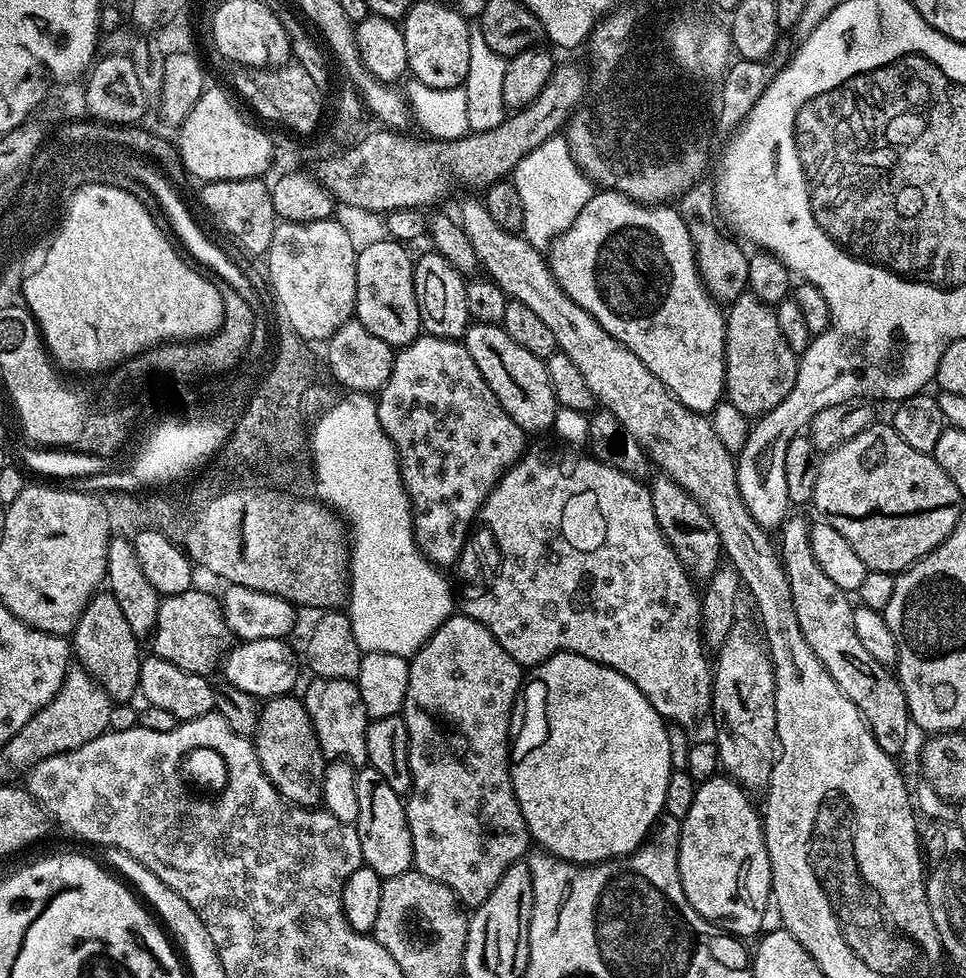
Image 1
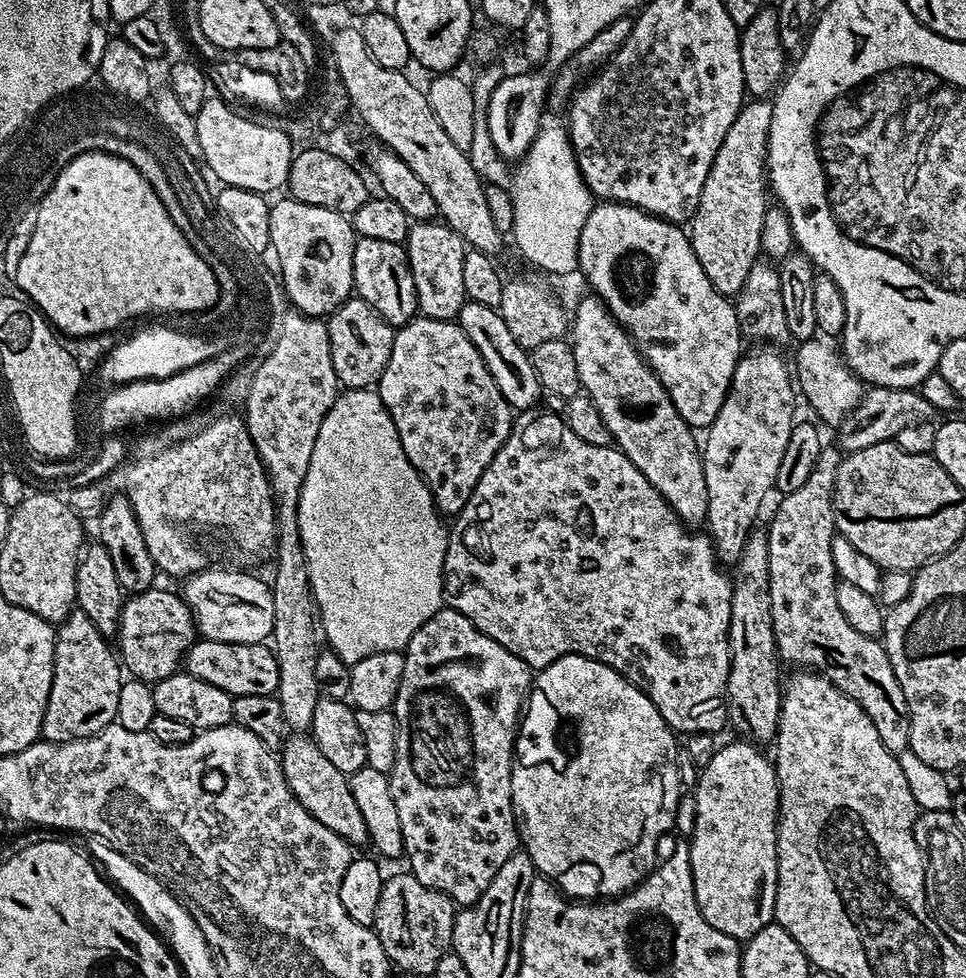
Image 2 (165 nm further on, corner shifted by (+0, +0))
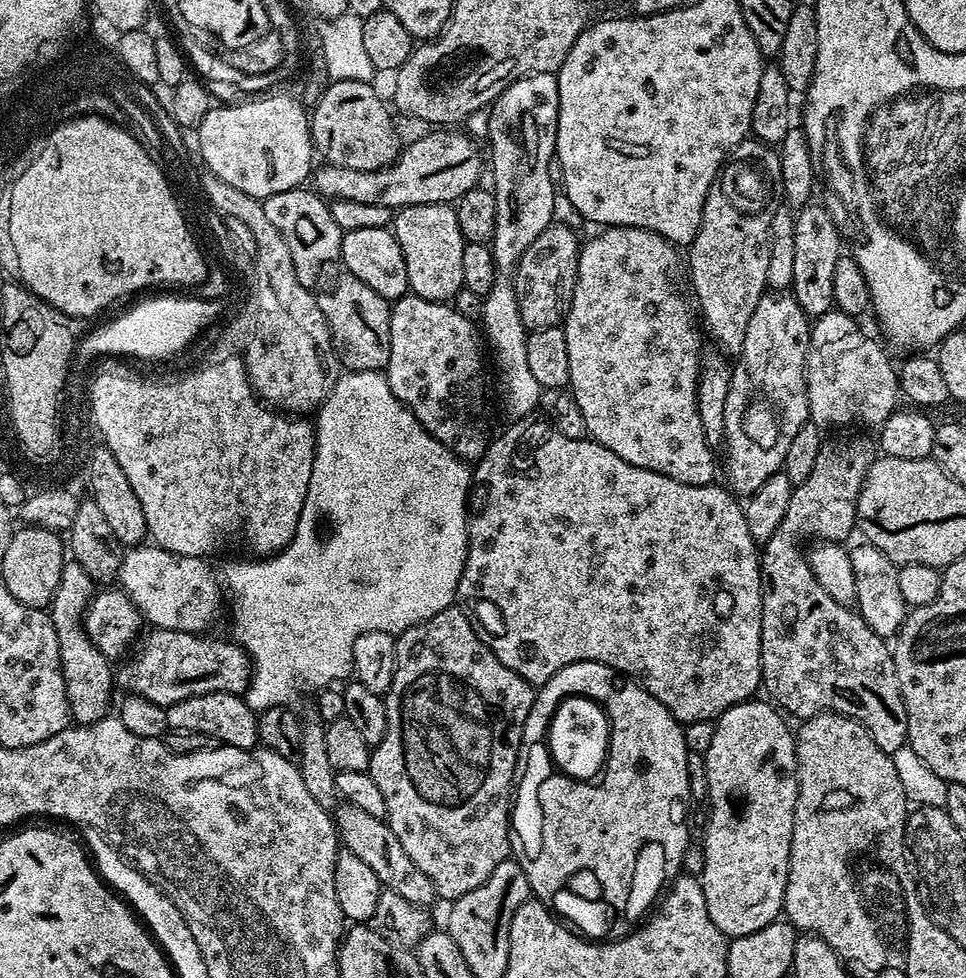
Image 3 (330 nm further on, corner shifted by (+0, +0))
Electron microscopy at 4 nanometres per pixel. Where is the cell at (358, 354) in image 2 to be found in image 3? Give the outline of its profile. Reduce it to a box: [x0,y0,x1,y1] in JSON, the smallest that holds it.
[319,275,389,372]

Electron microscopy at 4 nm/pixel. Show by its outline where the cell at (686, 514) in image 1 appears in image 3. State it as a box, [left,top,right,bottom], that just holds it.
[562,226,718,486]

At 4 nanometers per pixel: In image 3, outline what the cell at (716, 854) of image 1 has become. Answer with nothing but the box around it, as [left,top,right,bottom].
[698,698,798,938]

